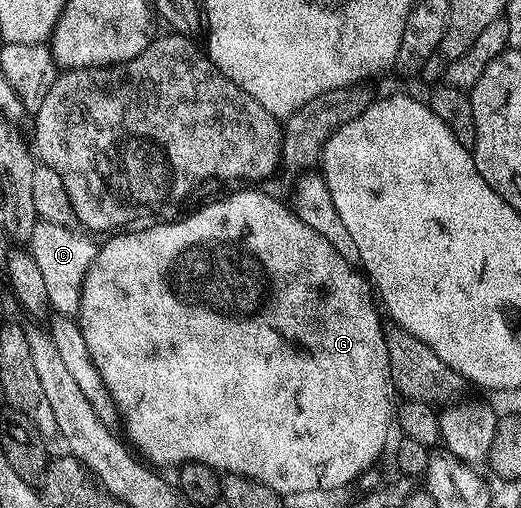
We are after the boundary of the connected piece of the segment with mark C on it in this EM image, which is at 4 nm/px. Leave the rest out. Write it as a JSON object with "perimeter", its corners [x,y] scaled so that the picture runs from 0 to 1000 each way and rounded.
{"perimeter":[[[71,435],[61,453],[58,490],[88,559],[88,583],[98,608],[115,622],[146,622],[154,616],[154,569],[165,535],[180,512],[188,490],[167,459],[152,451],[136,453],[136,443],[121,437]]]}

